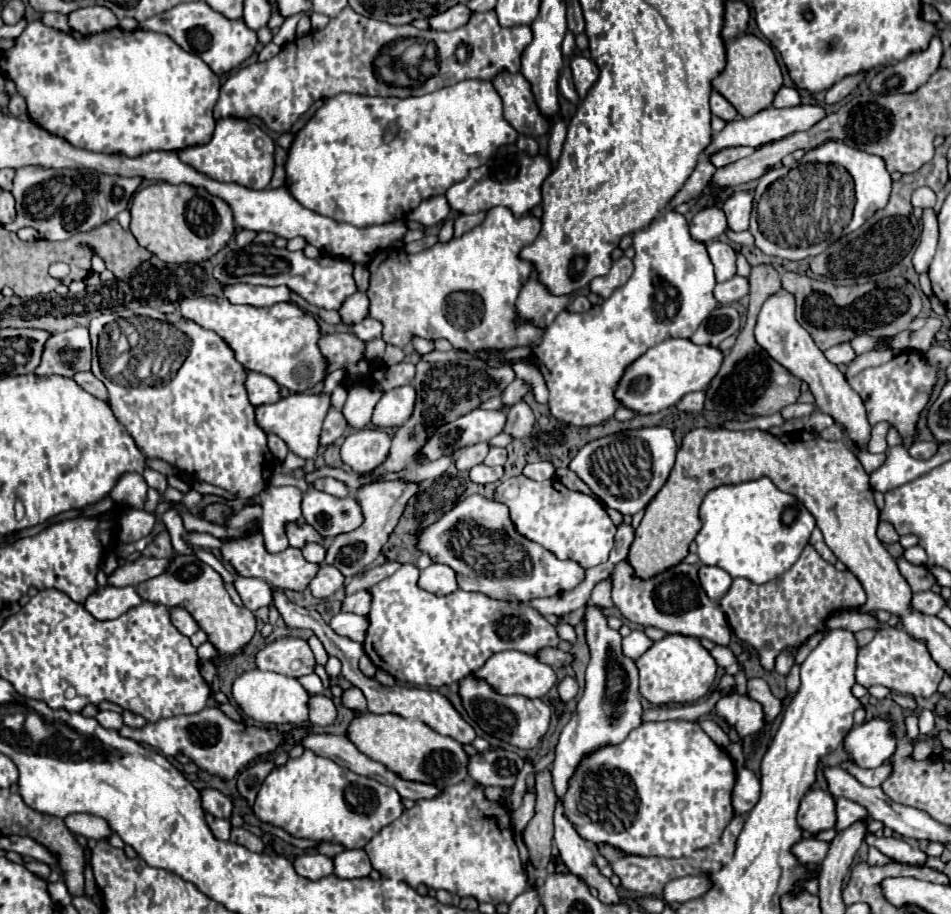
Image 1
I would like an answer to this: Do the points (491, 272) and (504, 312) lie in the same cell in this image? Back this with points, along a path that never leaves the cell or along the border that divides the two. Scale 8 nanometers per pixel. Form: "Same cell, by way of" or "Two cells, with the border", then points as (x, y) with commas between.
Same cell, by way of (491, 293)

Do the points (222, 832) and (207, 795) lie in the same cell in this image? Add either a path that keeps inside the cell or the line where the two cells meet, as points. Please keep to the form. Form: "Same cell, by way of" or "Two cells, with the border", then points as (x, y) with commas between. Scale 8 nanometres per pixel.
Two cells, with the border (205, 813), (211, 814), (212, 816), (216, 816), (216, 818), (230, 819)

